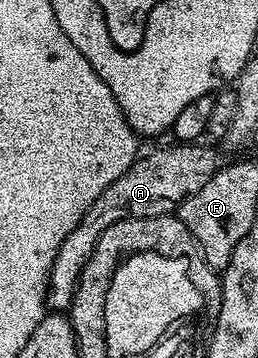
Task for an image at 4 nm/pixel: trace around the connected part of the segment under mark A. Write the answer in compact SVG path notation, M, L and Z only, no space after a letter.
M177 142L176 147L160 147L157 151L141 154L114 181L114 185L106 185L102 189L102 197L86 209L82 221L66 233L66 241L58 245L58 253L54 257L54 265L48 274L48 290L46 292L46 303L53 312L64 313L71 308L72 298L76 292L76 286L80 280L82 269L86 261L94 253L96 243L118 221L127 219L145 219L146 217L158 217L159 215L173 214L179 208L183 199L198 193L206 181L214 177L216 171L221 170L220 155L212 147L203 147L203 142L194 143Z

